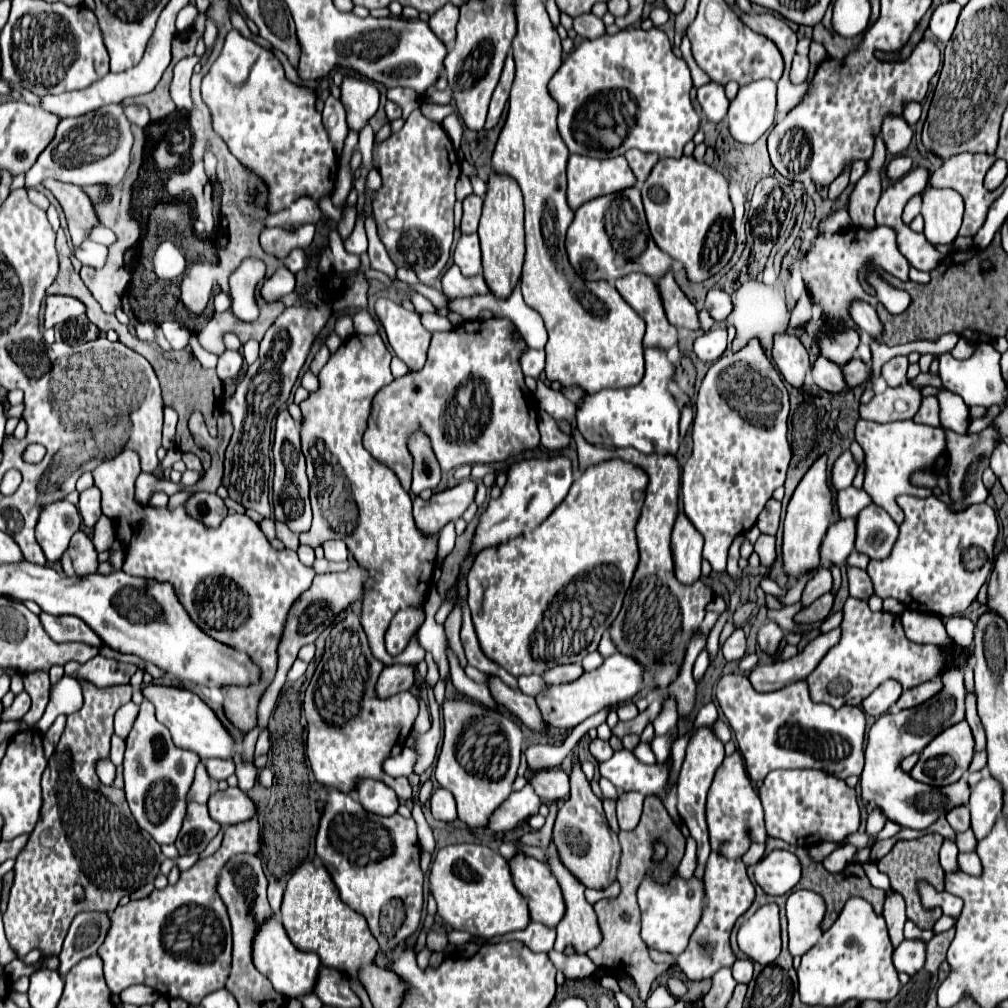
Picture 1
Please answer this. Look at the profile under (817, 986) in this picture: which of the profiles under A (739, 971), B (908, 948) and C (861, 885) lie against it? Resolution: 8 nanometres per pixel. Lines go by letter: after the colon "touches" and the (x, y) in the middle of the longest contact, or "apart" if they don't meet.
A: apart
B: touches (892, 961)
C: touches (845, 905)

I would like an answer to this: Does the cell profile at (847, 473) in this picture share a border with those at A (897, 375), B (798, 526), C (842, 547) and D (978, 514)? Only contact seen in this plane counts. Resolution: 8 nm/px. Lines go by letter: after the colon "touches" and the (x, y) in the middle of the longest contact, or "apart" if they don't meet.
A: apart
B: touches (831, 485)
C: apart
D: apart

